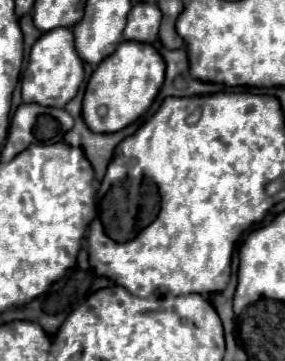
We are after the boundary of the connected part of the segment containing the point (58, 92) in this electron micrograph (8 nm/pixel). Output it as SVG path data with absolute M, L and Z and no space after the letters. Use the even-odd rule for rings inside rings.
M61 27L61 29L51 29L49 33L43 33L35 41L31 49L29 65L21 77L23 101L65 107L65 103L69 103L77 95L81 83L83 83L83 61L73 47L73 31L67 27Z

